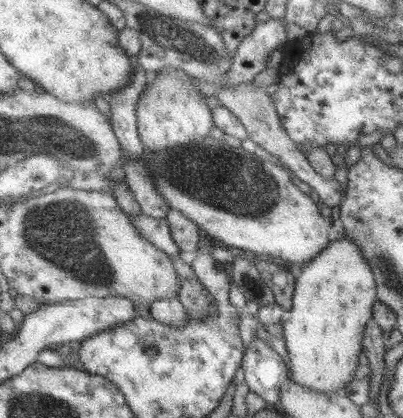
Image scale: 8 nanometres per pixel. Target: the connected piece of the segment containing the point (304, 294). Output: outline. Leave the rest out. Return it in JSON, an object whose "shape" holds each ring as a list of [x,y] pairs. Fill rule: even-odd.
{"shape":[[[345,235],[334,238],[323,253],[300,269],[297,277],[295,306],[283,322],[291,380],[317,392],[343,392],[350,382],[355,381],[353,377],[360,365],[359,356],[364,352],[365,331],[369,320],[374,318],[375,304],[380,300],[374,271],[356,242]]]}

